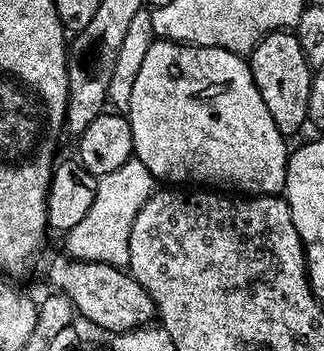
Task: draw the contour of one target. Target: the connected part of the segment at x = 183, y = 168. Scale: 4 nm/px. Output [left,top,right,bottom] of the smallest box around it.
[126,38,290,197]

